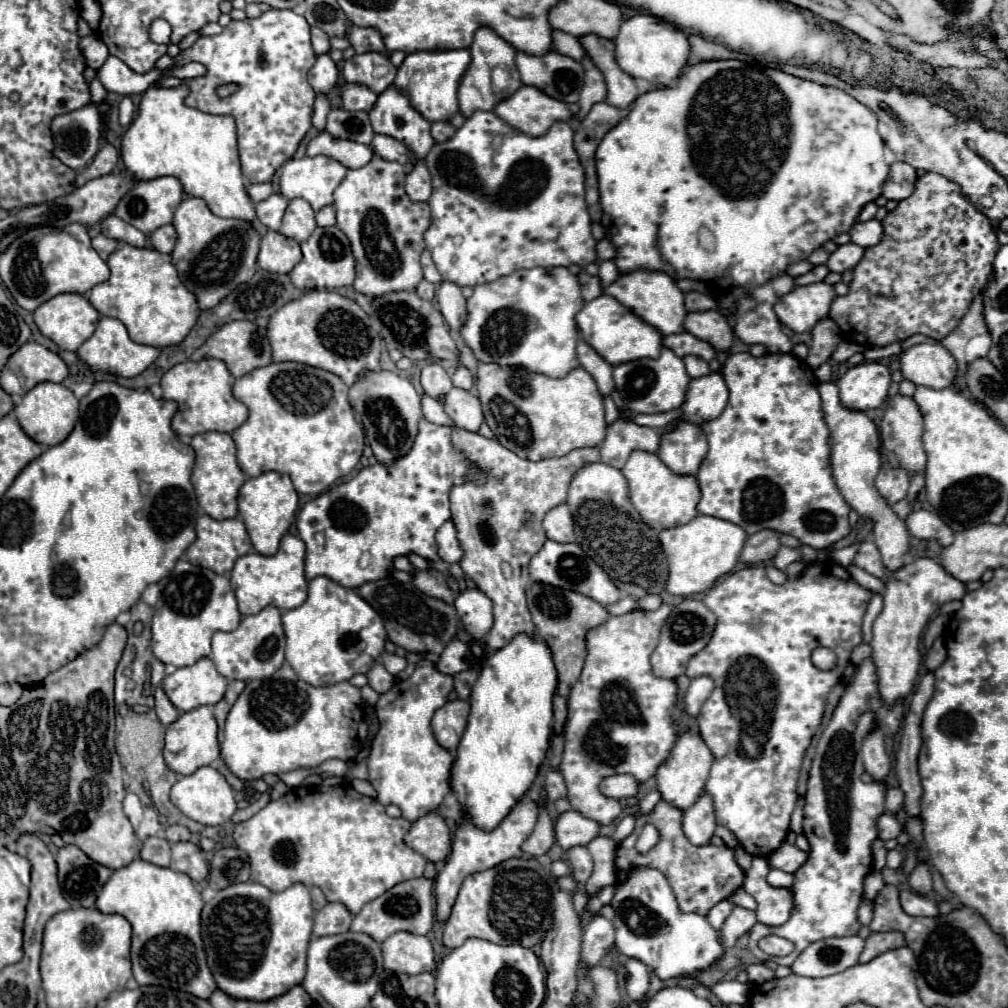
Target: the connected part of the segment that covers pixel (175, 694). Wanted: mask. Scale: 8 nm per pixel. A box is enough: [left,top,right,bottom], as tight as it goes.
[162,658,228,712]

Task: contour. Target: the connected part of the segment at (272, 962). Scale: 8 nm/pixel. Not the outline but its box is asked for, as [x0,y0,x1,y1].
[200,882,312,1002]

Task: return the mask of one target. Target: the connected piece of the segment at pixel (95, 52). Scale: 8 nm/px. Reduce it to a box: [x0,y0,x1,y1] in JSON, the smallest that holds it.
[78,34,108,70]

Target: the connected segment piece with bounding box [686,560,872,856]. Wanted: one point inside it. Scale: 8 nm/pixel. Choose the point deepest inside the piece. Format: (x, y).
(768, 699)

